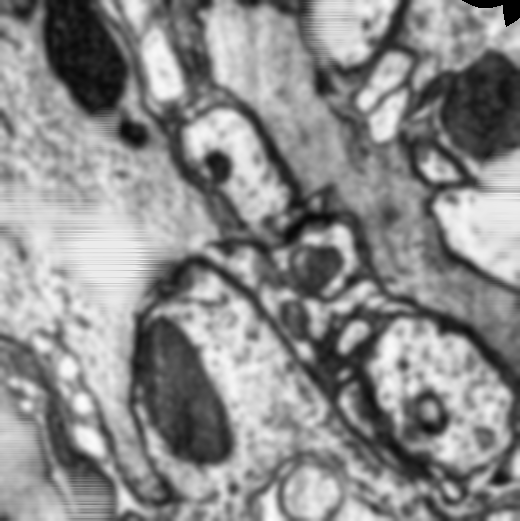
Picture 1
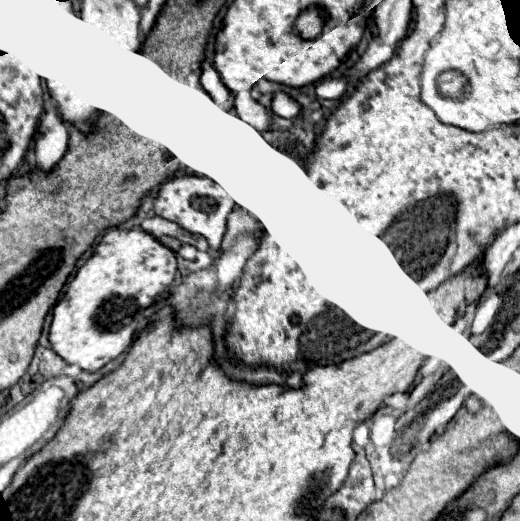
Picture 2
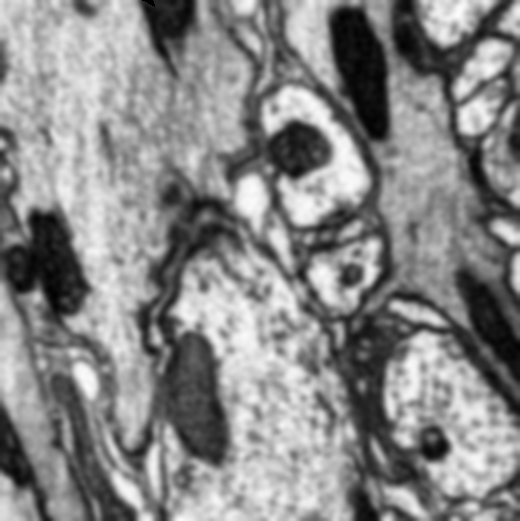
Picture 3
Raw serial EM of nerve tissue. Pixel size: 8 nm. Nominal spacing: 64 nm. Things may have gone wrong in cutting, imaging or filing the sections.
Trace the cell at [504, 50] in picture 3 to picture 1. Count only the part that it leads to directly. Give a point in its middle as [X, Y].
[392, 69]

